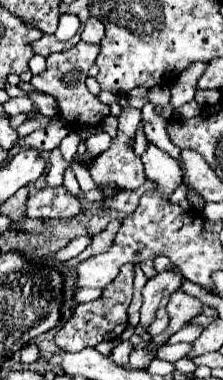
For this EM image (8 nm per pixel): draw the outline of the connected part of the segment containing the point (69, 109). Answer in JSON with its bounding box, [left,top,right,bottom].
[31,42,109,128]

